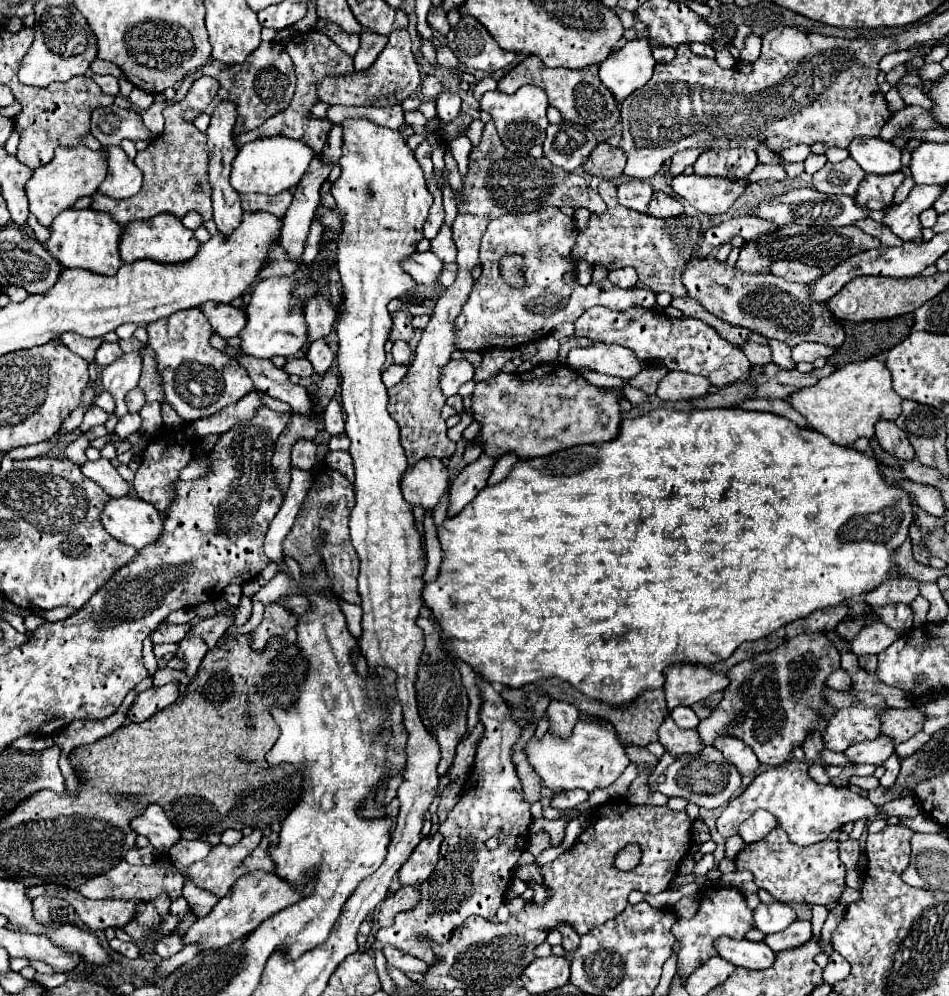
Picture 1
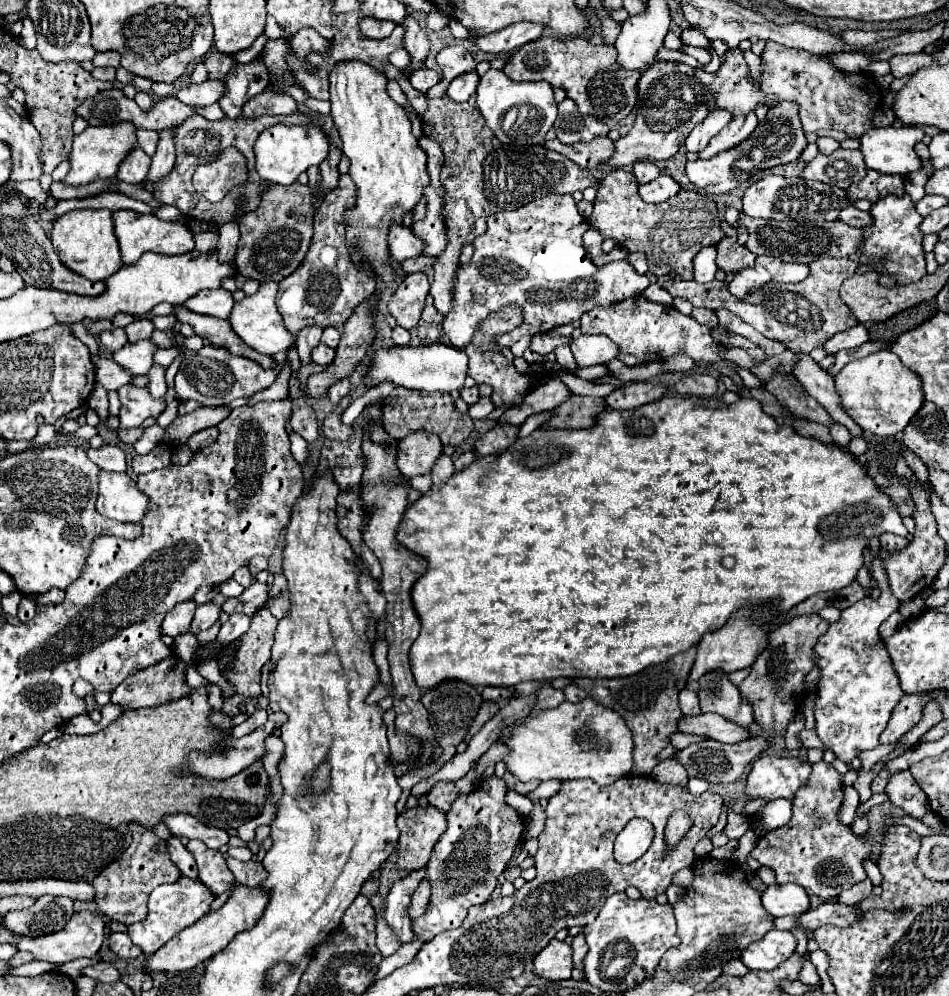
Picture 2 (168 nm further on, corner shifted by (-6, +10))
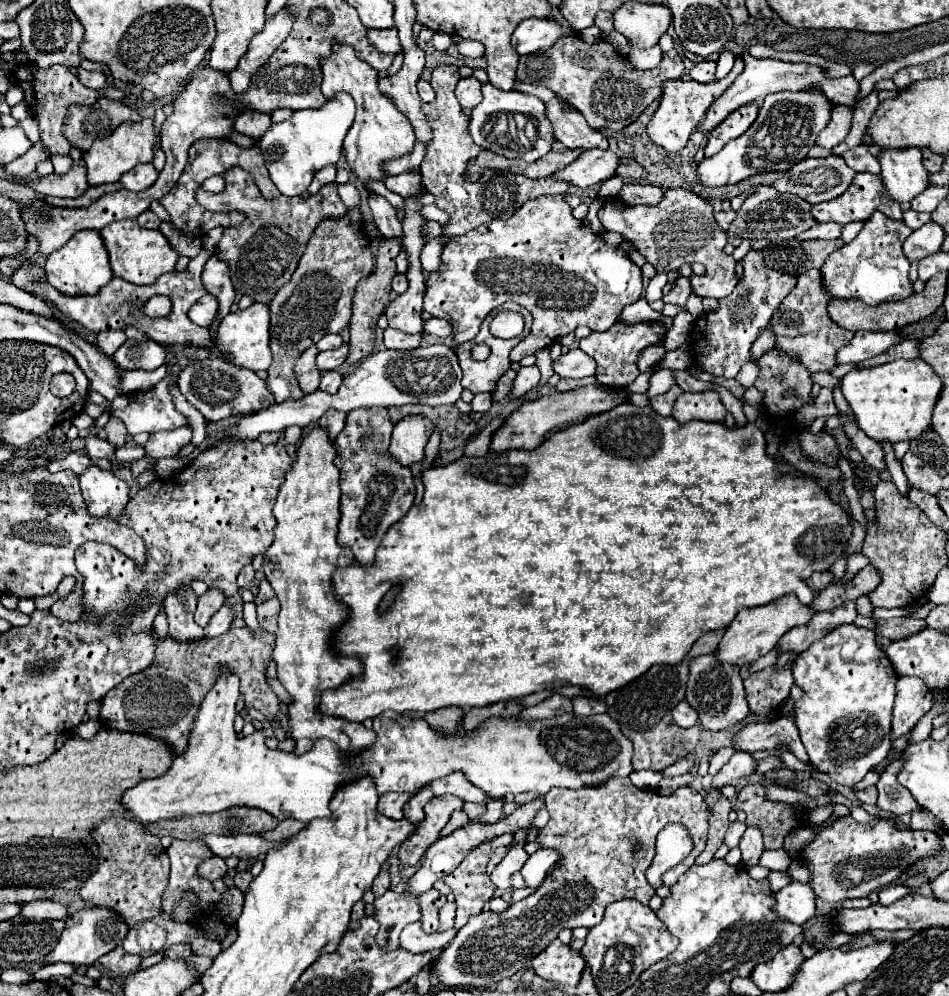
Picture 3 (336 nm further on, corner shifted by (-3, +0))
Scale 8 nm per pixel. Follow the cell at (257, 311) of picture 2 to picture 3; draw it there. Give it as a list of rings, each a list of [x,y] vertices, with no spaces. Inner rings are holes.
[[[254,303],[252,307],[248,307],[244,311],[238,309],[234,313],[228,313],[228,317],[224,317],[218,325],[216,349],[226,361],[230,361],[236,367],[244,367],[244,369],[250,369],[250,371],[268,369],[270,363],[272,363],[272,353],[270,353],[270,347],[268,347],[268,341],[270,341],[268,327],[270,327],[268,305]]]

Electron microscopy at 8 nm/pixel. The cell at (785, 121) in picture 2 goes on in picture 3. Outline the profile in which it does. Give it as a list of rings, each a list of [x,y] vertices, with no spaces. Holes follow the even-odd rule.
[[[780,91],[768,95],[750,129],[698,165],[700,181],[708,187],[722,187],[764,171],[788,171],[794,163],[806,159],[810,147],[816,145],[818,133],[830,123],[832,109],[832,101],[822,93]]]

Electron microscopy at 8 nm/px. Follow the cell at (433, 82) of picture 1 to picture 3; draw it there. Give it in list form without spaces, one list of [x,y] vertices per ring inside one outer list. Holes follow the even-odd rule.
[[[422,79],[418,81],[418,93],[420,93],[420,99],[424,103],[432,103],[436,99],[436,93],[432,91],[432,85],[428,81],[422,81]]]

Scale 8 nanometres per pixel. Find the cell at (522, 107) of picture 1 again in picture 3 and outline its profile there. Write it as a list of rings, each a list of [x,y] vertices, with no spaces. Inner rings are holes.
[[[490,83],[482,85],[482,103],[476,105],[470,113],[470,135],[474,137],[476,145],[494,151],[506,159],[524,159],[524,161],[536,161],[544,157],[550,151],[550,145],[554,141],[552,125],[544,115],[544,103],[526,93],[518,91],[498,91]],[[524,115],[528,119],[524,131],[518,131],[514,117]]]

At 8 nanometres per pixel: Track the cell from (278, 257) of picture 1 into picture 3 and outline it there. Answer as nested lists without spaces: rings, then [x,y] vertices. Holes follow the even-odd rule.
[[[240,167],[230,169],[226,175],[226,189],[218,195],[212,195],[204,189],[198,191],[198,201],[206,209],[226,209],[226,211],[240,211],[246,215],[246,221],[242,225],[236,225],[232,229],[224,229],[222,239],[216,247],[216,257],[220,261],[228,263],[230,267],[230,279],[234,283],[234,289],[246,295],[252,295],[258,303],[270,303],[272,297],[284,283],[290,281],[298,259],[304,253],[304,245],[308,243],[308,237],[312,237],[316,225],[324,217],[344,217],[344,205],[336,193],[336,185],[326,185],[320,189],[318,195],[304,199],[296,197],[276,197],[276,199],[264,199],[260,189],[256,187],[250,173],[246,173]]]

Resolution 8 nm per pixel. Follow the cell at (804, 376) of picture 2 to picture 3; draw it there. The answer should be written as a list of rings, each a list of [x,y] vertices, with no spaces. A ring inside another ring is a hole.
[[[844,417],[844,431],[846,431],[846,435],[850,437],[852,445],[860,451],[860,455],[864,457],[864,461],[866,461],[872,469],[884,473],[884,471],[886,471],[886,463],[884,463],[884,453],[882,453],[878,441],[872,441],[866,433],[862,433],[862,431],[858,429],[858,425],[856,425],[854,421],[850,421],[850,419],[846,419],[846,417]]]

